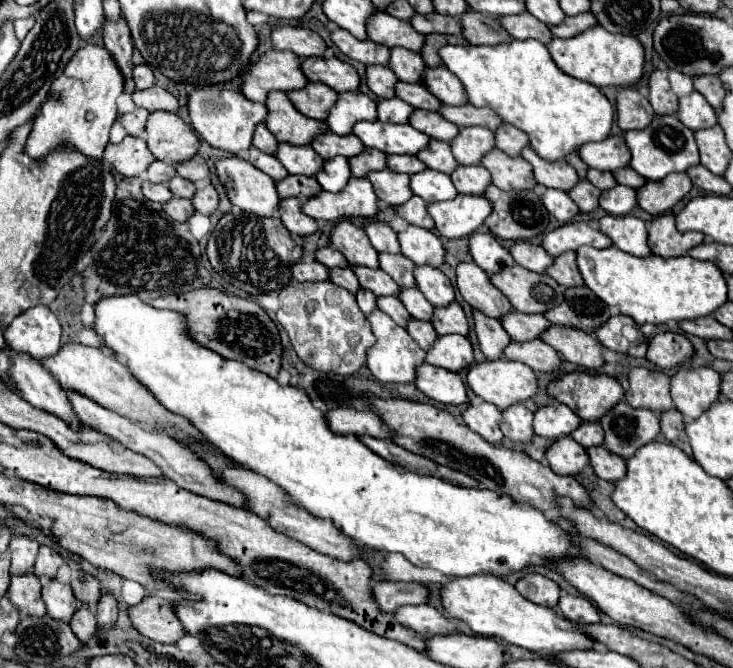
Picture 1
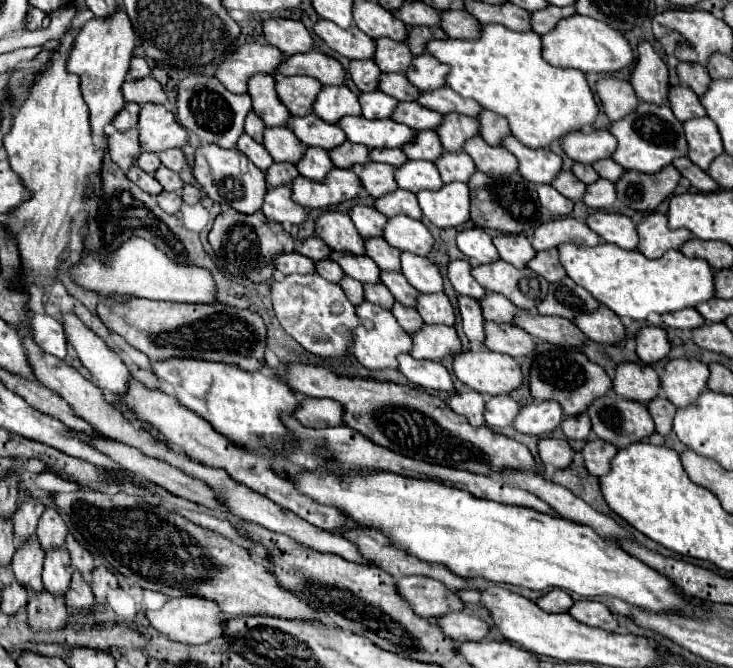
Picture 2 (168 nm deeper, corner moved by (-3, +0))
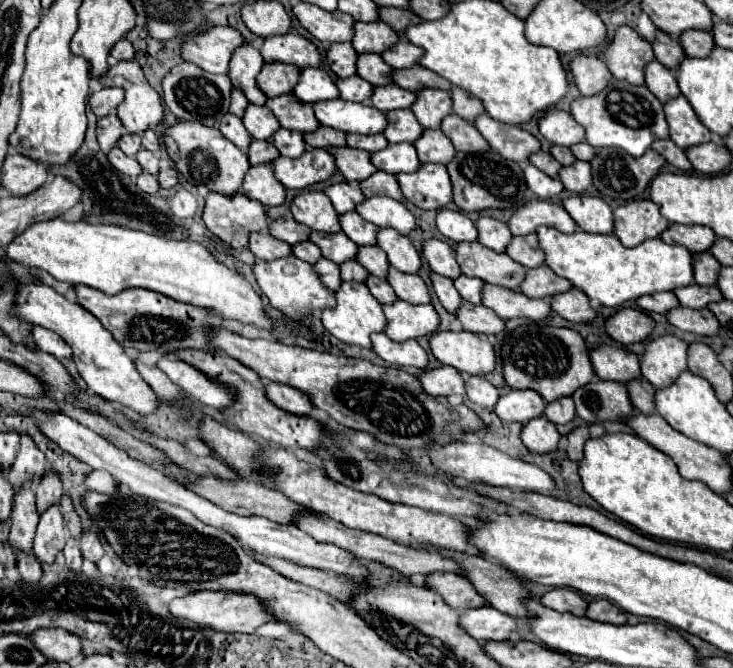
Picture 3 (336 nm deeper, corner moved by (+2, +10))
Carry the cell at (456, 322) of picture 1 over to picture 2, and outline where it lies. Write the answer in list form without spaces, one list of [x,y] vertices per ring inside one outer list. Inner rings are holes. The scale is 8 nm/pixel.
[[[443,292],[437,294],[419,294],[417,298],[417,312],[425,320],[425,324],[445,324],[455,326],[457,310],[449,302]]]

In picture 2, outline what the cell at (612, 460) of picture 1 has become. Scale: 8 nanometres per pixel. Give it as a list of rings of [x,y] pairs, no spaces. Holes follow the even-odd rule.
[[[591,438],[583,448],[583,458],[589,474],[593,476],[605,476],[611,468],[611,460],[617,454],[617,448],[613,444],[605,444],[601,438]]]

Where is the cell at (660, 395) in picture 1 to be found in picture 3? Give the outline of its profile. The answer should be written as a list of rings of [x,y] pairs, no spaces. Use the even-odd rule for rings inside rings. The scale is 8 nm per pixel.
[[[598,346],[590,350],[590,362],[594,366],[594,372],[600,380],[614,380],[614,382],[628,382],[632,378],[642,378],[640,374],[640,362],[638,356],[614,346]]]

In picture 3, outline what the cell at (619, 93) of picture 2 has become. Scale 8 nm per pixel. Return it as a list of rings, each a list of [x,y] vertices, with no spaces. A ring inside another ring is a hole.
[[[578,54],[570,60],[570,74],[582,96],[592,96],[604,90],[604,86],[608,86],[612,80],[612,74],[608,74],[608,68],[600,58],[584,54]]]

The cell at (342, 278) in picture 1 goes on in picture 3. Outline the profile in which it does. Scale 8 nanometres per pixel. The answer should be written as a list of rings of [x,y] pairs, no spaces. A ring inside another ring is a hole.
[[[298,242],[292,246],[292,254],[308,264],[316,264],[318,258],[322,256],[320,254],[320,248],[316,248],[312,242]]]

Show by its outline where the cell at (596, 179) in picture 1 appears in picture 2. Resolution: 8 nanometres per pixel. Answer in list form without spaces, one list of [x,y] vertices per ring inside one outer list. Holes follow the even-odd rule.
[[[579,162],[573,166],[573,174],[577,174],[579,180],[585,184],[593,184],[593,180],[597,180],[597,176],[599,176],[597,172],[593,172],[593,166],[579,164]]]

